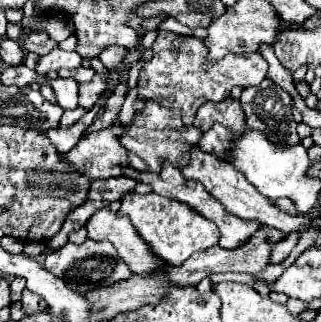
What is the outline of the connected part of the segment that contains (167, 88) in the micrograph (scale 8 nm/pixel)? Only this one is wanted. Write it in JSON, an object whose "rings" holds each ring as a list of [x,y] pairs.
{"rings":[[[157,31],[153,43],[153,57],[141,65],[137,83],[135,113],[143,111],[147,99],[157,101],[161,107],[178,110],[185,125],[193,123],[197,109],[207,101],[223,101],[235,85],[253,87],[267,77],[267,61],[261,53],[243,51],[241,55],[229,53],[219,61],[205,59],[205,43],[197,37],[177,37],[171,31]]]}

